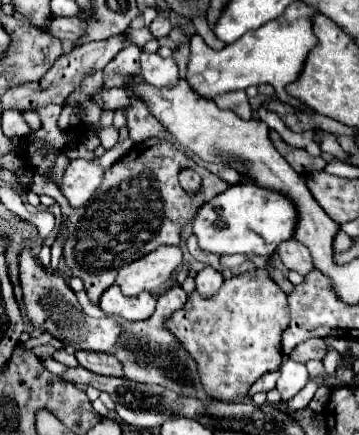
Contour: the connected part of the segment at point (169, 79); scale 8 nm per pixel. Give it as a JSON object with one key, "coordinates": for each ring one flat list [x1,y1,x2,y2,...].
{"coordinates":[[141,54,141,76,147,84,157,88,173,86,179,80,177,64,173,58,161,58,159,54]]}

